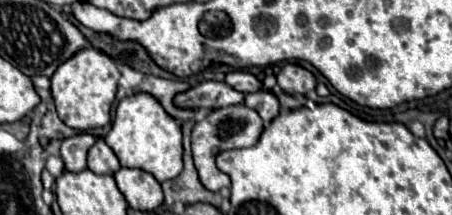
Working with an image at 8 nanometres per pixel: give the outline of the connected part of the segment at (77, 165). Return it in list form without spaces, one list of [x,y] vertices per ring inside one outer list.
[[[77,134],[61,144],[61,158],[65,162],[67,172],[81,172],[87,166],[87,150],[95,144],[95,138],[91,134]]]

